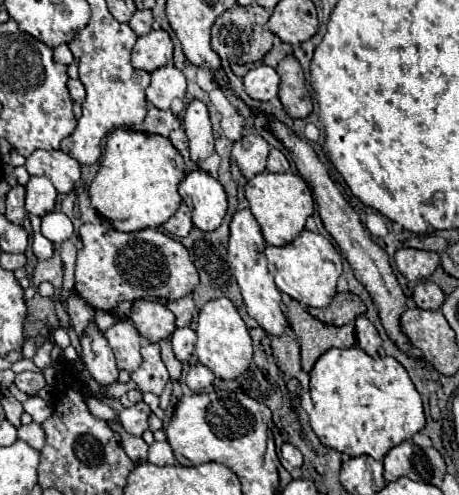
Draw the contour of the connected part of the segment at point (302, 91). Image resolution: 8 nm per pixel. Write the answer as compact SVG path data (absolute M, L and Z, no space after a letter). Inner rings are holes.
M287 55L277 65L277 73L281 77L279 99L285 107L285 111L293 119L307 117L313 109L313 103L311 103L311 95L309 95L307 85L305 85L305 75L303 75L301 63L293 55Z

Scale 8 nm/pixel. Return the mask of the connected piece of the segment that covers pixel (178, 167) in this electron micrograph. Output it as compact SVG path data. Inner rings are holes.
M115 129L107 137L105 157L89 185L91 205L101 217L119 225L119 231L141 231L147 227L163 225L181 203L177 193L179 181L185 177L185 163L179 151L163 135ZM123 223L123 227L121 227Z

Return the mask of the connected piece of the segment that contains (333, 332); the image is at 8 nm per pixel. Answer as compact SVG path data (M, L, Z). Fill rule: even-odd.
M291 301L287 305L287 321L291 329L297 335L297 343L301 345L301 363L303 371L309 373L315 365L315 361L333 347L353 347L357 343L355 339L355 327L353 325L327 325L317 321L307 313L299 301Z

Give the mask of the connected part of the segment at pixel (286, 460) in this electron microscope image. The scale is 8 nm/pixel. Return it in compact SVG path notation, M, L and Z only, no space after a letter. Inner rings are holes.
M285 443L285 445L281 447L281 463L283 463L283 467L285 467L287 471L291 471L291 469L303 465L303 455L299 453L297 447L293 447L291 443Z

